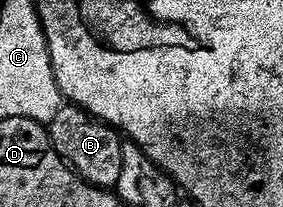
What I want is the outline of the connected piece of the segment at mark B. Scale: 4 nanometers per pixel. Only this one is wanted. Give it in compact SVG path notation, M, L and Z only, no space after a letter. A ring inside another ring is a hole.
M70 102L60 104L46 129L51 147L75 175L96 188L114 189L117 178L121 178L121 150L124 145L116 129Z

